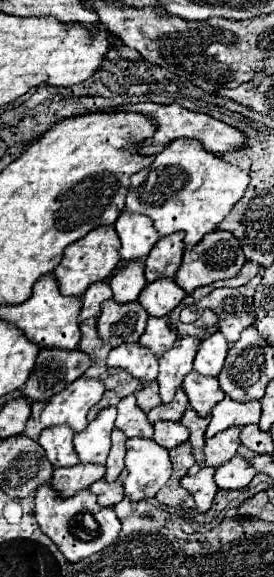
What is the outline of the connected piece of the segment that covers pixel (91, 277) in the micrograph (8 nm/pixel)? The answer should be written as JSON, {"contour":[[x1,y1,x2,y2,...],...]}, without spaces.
{"contour":[[113,226,95,228,93,232,89,232,89,236,69,244,69,248,65,248,61,264,53,270,59,284,59,292,65,296,83,296,91,284,109,278,119,262,117,248,119,248,119,236]]}

